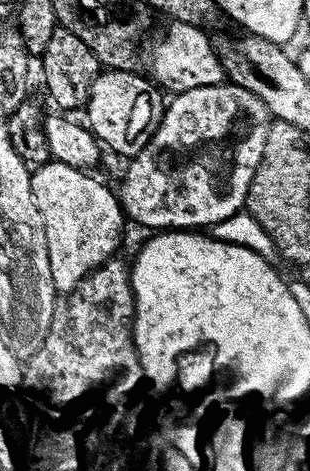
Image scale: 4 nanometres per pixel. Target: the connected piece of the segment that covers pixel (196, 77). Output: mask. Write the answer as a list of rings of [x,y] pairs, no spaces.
[[[171,20],[163,37],[158,37],[150,45],[150,54],[146,57],[146,65],[150,68],[149,76],[167,94],[177,95],[184,91],[192,91],[196,87],[212,87],[224,81],[222,60],[218,58],[215,42],[205,28],[189,25],[183,21]]]

